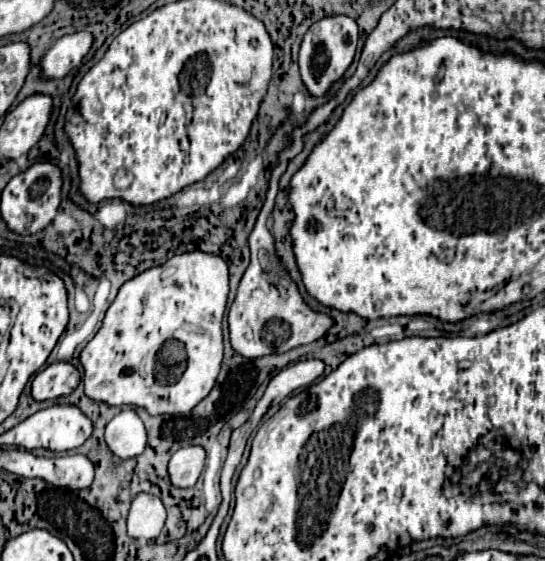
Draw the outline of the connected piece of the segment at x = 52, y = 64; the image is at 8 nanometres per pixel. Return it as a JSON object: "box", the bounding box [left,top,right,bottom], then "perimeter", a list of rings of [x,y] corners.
{"box":[42,32,94,78],"perimeter":[[[76,32],[60,38],[42,58],[42,74],[46,78],[64,78],[82,62],[92,44],[94,36],[90,32]]]}

